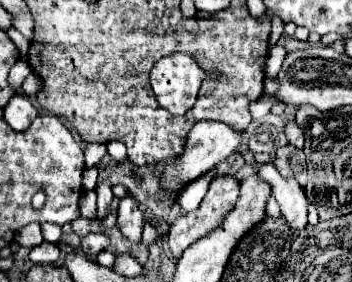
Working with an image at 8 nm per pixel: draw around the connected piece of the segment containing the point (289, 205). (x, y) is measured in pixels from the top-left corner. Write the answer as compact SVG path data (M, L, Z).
M268 163L260 165L256 171L262 179L266 179L272 185L272 193L280 205L280 211L284 219L290 223L294 231L300 231L306 227L306 209L308 209L308 197L304 189L294 179L284 179L280 171Z

